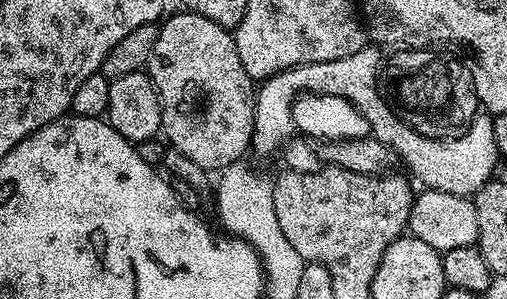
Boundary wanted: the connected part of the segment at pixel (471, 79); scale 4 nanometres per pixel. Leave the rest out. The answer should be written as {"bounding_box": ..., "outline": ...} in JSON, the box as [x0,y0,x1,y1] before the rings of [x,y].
{"bounding_box":[378,40,488,140],"outline":[[[460,40],[458,47],[444,47],[448,48],[420,48],[417,52],[412,46],[405,47],[404,56],[392,56],[389,60],[387,57],[378,77],[380,91],[384,93],[384,99],[394,110],[394,114],[398,114],[402,122],[418,130],[418,134],[435,140],[459,136],[476,119],[478,113],[484,109],[484,96],[480,96],[480,80],[476,80],[476,76],[488,76],[488,68],[484,68],[484,44]]]}

